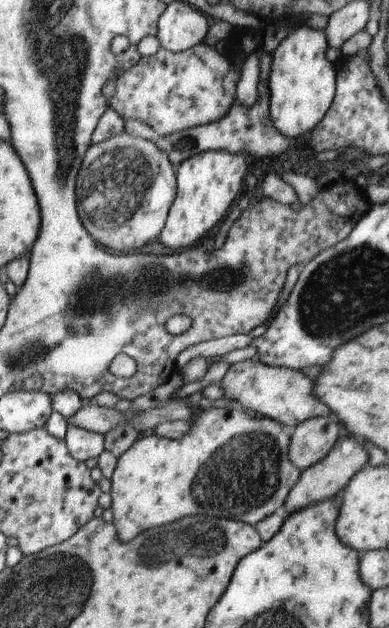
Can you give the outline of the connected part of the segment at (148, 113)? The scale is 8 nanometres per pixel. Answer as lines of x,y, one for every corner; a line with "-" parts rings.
199,43
183,52
171,52
160,47
155,55
143,57
134,67
120,74
111,91
111,106
125,120
138,120
160,135
174,134
196,126
219,121
234,106
238,95
240,70
228,61
226,52
220,52
206,43

